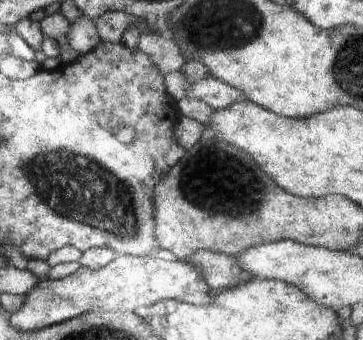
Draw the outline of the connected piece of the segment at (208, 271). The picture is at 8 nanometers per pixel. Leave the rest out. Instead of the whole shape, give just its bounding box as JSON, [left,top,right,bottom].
[191,252,255,291]

